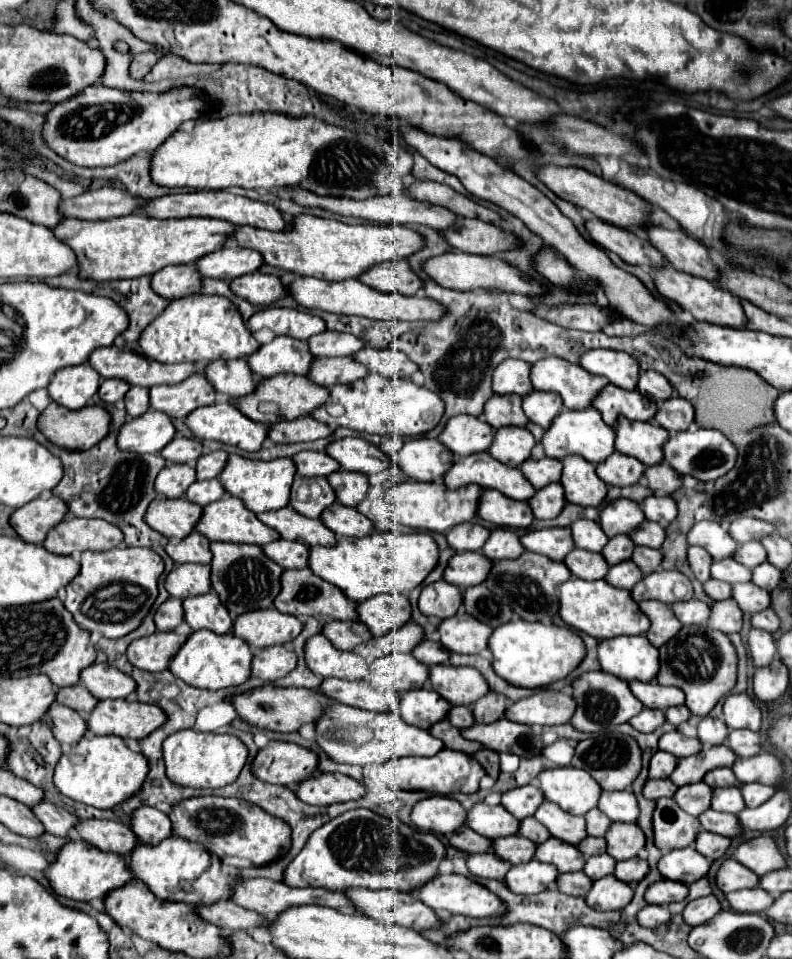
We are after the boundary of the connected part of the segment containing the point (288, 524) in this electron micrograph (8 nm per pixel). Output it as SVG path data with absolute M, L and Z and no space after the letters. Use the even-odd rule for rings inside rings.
M291 505L277 509L277 511L267 511L257 515L259 521L269 525L271 529L279 531L283 539L291 541L301 541L309 547L313 545L323 545L323 547L333 547L337 543L337 537L333 531L329 531L321 519L309 519L301 513L297 513Z

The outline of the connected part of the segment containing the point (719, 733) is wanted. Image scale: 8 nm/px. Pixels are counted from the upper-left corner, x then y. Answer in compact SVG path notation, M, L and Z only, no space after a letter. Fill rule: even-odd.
M705 717L699 723L699 739L705 747L713 747L713 745L723 745L725 743L725 735L729 735L729 727L721 721L721 719L713 719L713 717Z

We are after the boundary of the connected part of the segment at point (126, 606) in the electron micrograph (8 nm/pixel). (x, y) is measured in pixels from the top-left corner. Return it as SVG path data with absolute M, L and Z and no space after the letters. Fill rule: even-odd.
M124 541L115 548L126 547L127 549L111 549L111 551L103 551L103 553L95 553L95 551L81 553L81 571L65 589L63 603L65 603L67 611L73 615L73 621L85 631L103 633L107 639L125 637L127 633L135 631L143 623L147 611L153 607L153 603L159 595L157 583L159 583L159 577L165 569L163 559L153 549L128 547ZM113 583L137 585L139 587L137 599L133 595L127 595L125 591L113 593L109 597L111 589L105 589L105 587L113 585ZM83 603L85 603L85 615L81 611Z

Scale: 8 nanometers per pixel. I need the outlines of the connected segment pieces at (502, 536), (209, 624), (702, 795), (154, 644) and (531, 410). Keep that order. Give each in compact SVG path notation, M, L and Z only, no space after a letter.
M493 529L491 531L491 537L487 539L485 547L483 547L483 553L491 559L491 561L497 561L497 559L517 559L517 555L521 555L525 551L525 547L521 545L519 537L509 531L509 529Z
M215 591L185 599L183 609L185 609L185 621L191 627L191 631L209 629L223 635L229 633L233 627L233 619L229 617L225 605L221 605L221 601L217 599Z
M701 781L701 783L679 787L673 799L685 813L697 817L701 815L701 811L707 811L711 807L711 795L713 795L713 787Z
M175 631L153 633L133 641L127 649L127 657L129 663L139 667L141 671L159 673L169 667L169 661L173 659L173 655L179 651L183 643L185 643L185 635L179 635Z
M531 391L527 397L523 397L523 411L525 415L541 425L543 429L553 423L553 419L561 413L563 403L561 397L555 393L545 393L545 391Z

